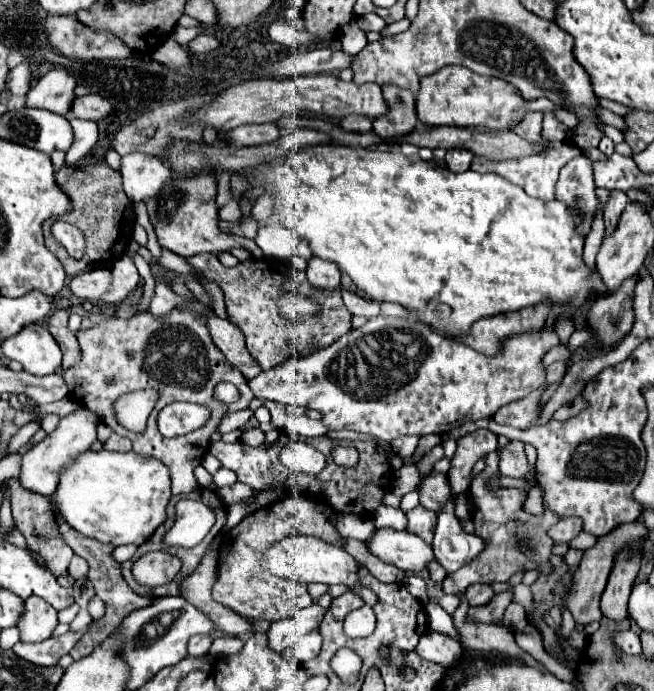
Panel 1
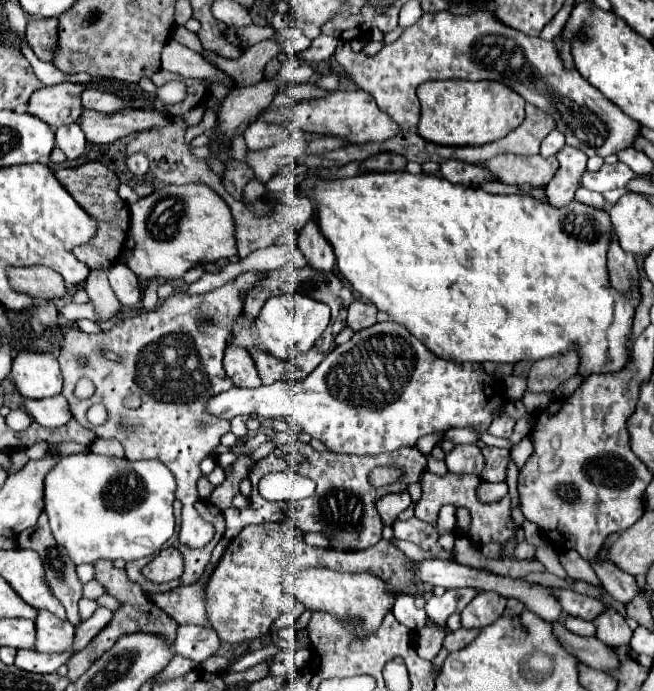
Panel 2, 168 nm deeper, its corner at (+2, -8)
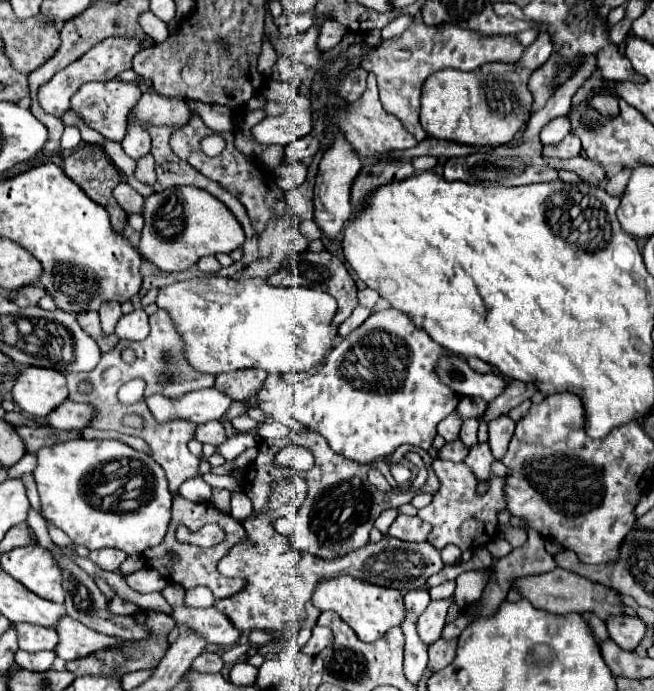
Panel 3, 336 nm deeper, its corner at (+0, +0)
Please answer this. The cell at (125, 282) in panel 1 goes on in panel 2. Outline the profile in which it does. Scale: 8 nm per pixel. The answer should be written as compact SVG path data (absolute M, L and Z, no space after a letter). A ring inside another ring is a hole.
M65 304L62 310L58 310L59 317L65 319L65 322L77 322L81 318L93 318L93 308L89 304Z

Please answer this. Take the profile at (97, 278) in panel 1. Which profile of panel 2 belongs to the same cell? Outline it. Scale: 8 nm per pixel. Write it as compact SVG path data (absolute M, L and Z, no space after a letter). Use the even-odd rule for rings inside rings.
M9 266L7 278L13 290L41 302L57 300L67 294L63 278L55 270L45 266L21 266L21 268Z

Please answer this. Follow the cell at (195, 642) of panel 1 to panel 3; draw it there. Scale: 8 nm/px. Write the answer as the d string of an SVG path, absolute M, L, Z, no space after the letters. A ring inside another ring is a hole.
M169 584L167 590L163 590L163 596L173 608L173 618L179 628L187 628L191 632L201 634L207 640L207 644L231 646L239 640L241 632L235 630L235 626L219 610L187 606L185 590L181 586Z

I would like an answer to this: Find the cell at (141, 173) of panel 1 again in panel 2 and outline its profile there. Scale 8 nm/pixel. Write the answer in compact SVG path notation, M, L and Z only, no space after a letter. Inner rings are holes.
M141 152L131 154L131 156L127 156L127 168L129 168L137 178L143 178L143 176L149 172L149 160L147 160L145 154L141 154Z

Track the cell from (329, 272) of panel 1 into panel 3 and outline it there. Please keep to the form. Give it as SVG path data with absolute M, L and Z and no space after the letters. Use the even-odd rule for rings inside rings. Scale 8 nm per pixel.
M339 134L333 142L333 146L323 154L321 164L319 164L319 176L315 182L313 190L313 222L321 228L325 238L335 238L341 230L343 224L351 218L353 206L351 206L351 184L355 180L355 174L361 170L361 160L351 146L347 146L343 134Z

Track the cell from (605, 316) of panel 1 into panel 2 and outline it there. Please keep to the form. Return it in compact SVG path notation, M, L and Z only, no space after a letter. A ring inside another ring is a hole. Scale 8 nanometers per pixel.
M569 350L561 358L539 360L531 366L527 376L527 392L553 392L559 384L577 374L579 356Z

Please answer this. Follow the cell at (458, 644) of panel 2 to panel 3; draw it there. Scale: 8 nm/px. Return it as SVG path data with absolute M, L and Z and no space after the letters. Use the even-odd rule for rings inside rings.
M439 638L429 646L429 668L431 670L441 670L443 666L451 664L455 658L455 650L457 650L457 638L445 640Z

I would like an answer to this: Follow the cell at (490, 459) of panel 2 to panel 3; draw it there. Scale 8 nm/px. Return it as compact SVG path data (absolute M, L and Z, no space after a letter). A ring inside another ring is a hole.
M487 442L471 446L469 456L465 458L465 464L471 466L471 470L475 470L475 476L477 476L477 478L483 478L483 480L487 480L487 478L491 476L491 466L493 466L493 462L495 462L495 458L493 458L491 448L489 448Z

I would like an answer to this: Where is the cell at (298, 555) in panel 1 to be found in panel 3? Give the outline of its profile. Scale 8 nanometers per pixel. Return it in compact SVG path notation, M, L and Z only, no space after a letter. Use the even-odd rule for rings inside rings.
M337 576L329 580L321 580L311 596L311 602L315 608L323 610L333 610L337 612L363 642L375 642L379 640L391 626L399 626L401 620L405 618L405 606L403 606L403 596L395 588L385 588L377 586L353 576Z

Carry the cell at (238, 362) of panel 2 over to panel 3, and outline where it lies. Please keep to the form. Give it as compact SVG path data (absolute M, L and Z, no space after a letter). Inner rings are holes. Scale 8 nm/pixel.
M241 368L233 372L223 372L215 380L215 388L231 394L235 400L245 400L257 392L265 380L267 372L257 368Z

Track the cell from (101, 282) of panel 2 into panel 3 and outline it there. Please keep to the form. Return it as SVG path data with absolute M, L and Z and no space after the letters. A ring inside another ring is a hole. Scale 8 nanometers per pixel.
M105 300L99 308L99 316L101 316L101 328L105 334L113 334L113 328L117 324L117 320L123 316L121 312L121 304L115 300Z

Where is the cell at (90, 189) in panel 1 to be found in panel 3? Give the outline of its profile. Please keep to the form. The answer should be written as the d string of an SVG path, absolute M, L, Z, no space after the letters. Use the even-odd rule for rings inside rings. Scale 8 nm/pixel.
M92 144L84 150L83 148L75 150L71 156L65 158L65 162L63 162L63 172L65 172L93 202L97 202L99 206L103 206L103 208L109 212L113 230L115 230L117 234L121 234L123 228L127 226L127 212L125 212L125 210L115 202L115 198L113 198L113 188L121 182L121 174L119 174L119 170L113 166L113 162L105 156L102 146Z

